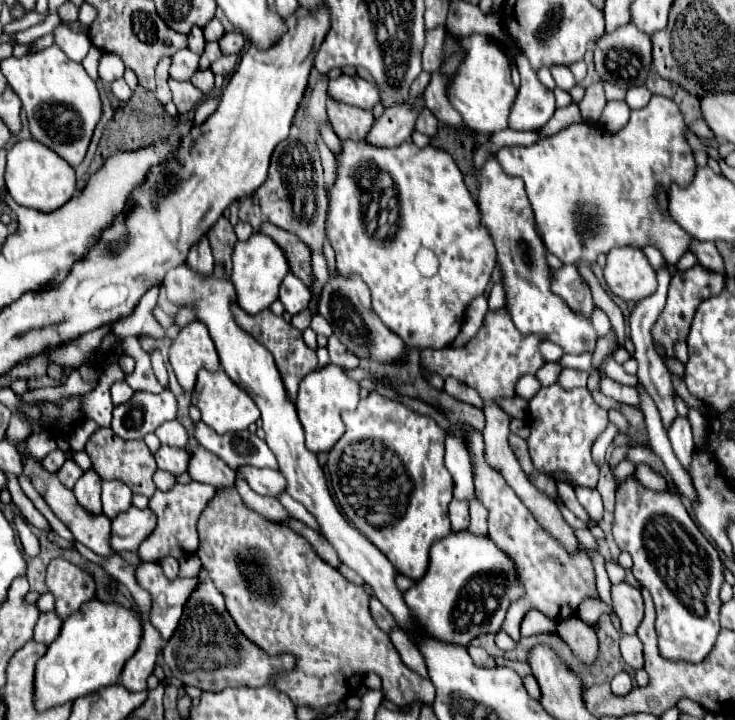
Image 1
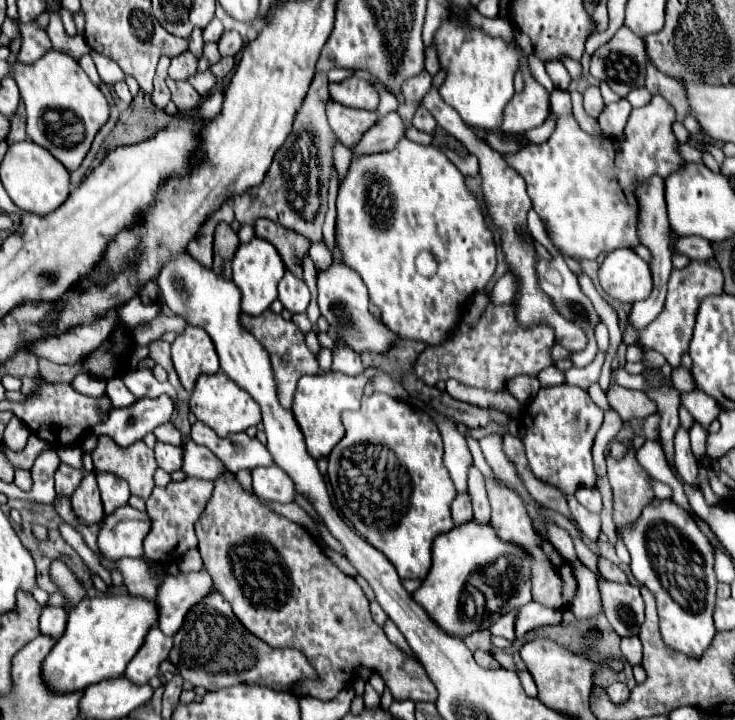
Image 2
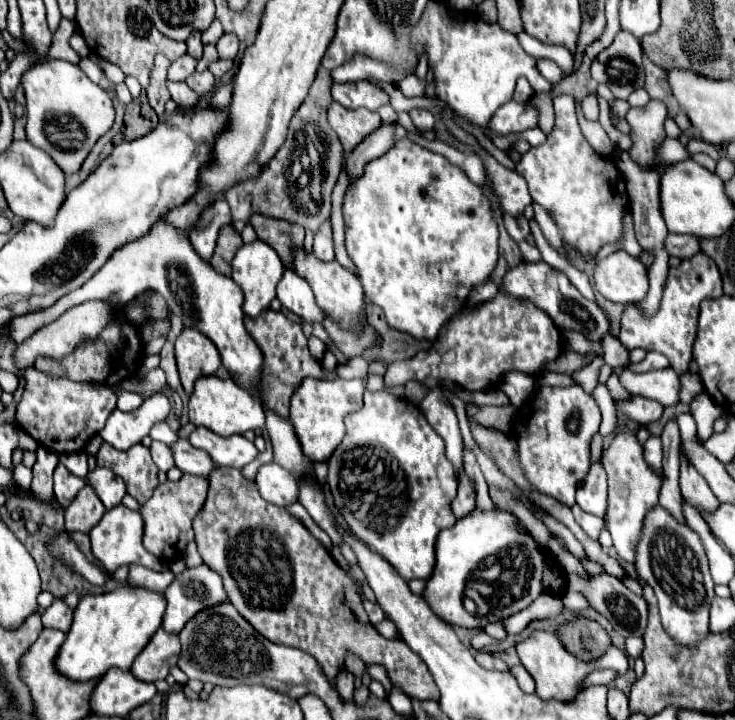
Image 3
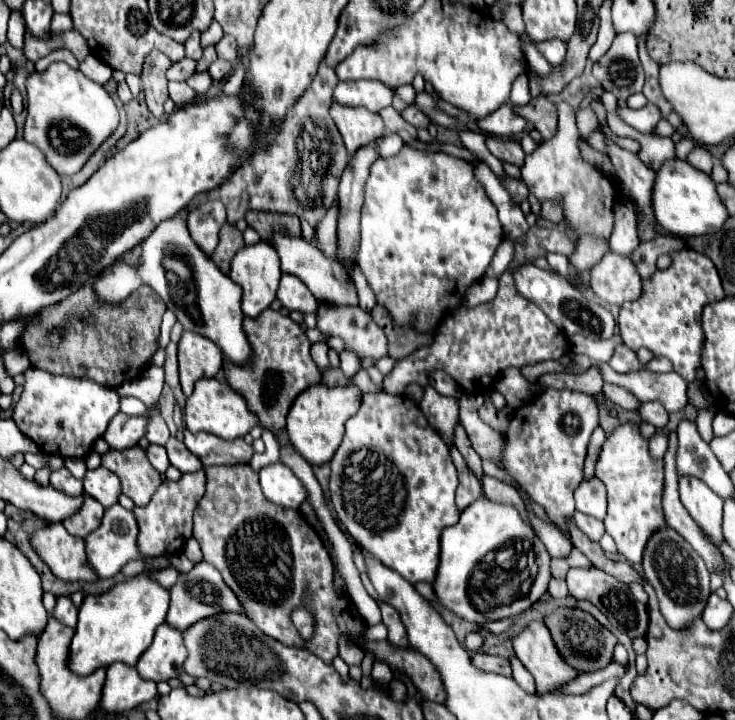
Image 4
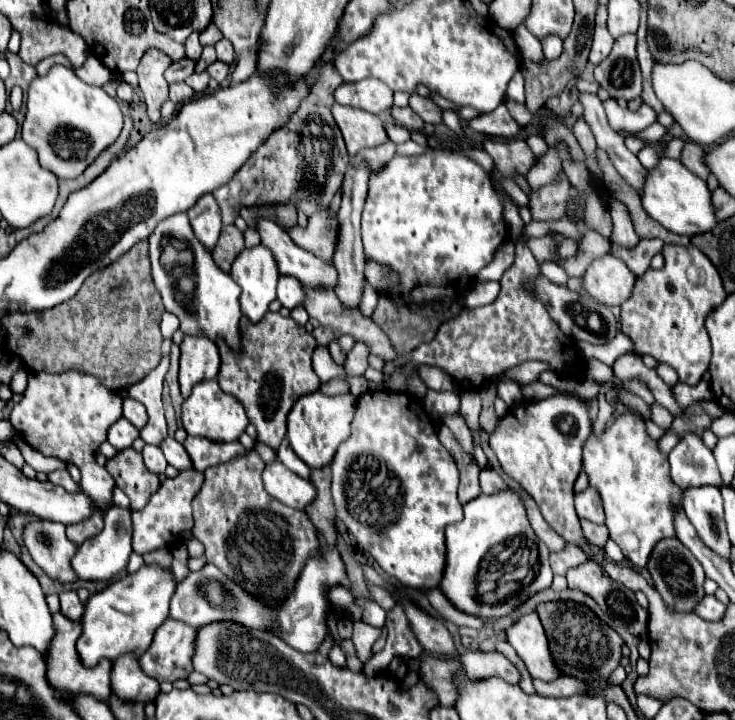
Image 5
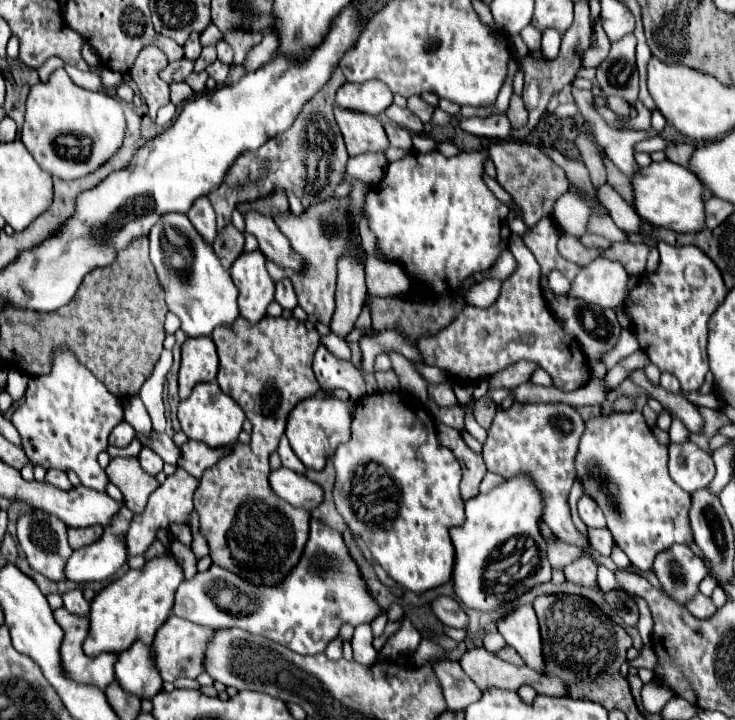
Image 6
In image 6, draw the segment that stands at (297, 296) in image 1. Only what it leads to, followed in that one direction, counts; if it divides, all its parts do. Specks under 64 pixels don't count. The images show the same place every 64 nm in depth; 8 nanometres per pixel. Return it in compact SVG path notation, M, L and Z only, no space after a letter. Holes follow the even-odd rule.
M282 278L276 282L276 302L280 302L280 306L286 310L292 310L298 304L290 278Z

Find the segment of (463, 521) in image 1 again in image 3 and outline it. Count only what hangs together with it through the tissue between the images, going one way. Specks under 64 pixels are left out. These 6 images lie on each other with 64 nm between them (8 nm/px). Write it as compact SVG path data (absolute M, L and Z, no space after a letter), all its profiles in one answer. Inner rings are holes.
M462 474L460 484L458 484L458 496L452 502L452 512L460 520L460 518L468 516L472 510L474 510L474 486L466 478L466 474Z

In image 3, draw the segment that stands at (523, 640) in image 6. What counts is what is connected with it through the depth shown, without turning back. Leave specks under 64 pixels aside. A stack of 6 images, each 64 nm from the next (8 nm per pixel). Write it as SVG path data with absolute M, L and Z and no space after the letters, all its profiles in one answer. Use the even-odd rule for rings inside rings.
M534 632L530 638L526 638L524 642L520 642L516 646L516 652L520 656L522 666L532 674L534 682L536 682L536 694L542 700L560 700L560 702L572 702L580 692L582 692L582 682L588 678L590 672L594 670L602 670L602 668L610 668L618 674L624 674L628 670L628 660L626 654L620 652L618 648L610 646L608 652L604 652L606 656L602 656L600 660L594 660L592 664L584 664L584 660L580 660L578 656L572 656L558 640L558 636L550 634L550 632Z

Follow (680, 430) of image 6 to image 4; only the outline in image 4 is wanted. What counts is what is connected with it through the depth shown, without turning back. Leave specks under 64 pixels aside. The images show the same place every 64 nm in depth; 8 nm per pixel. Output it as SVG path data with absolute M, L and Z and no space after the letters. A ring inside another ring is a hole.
M652 436L648 444L650 444L650 446L648 446L648 450L650 450L650 456L652 456L654 460L660 460L660 458L664 456L664 452L666 452L668 440L666 440L666 436Z

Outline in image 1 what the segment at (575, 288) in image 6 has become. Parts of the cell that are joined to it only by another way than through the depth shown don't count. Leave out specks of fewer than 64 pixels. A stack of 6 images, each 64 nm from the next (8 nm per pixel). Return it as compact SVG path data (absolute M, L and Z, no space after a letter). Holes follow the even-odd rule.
M612 248L604 268L606 286L622 300L644 300L656 292L656 270L640 248Z

